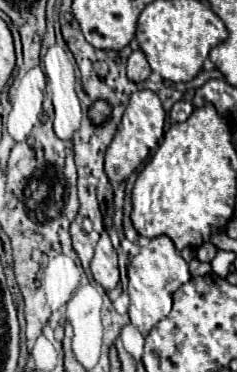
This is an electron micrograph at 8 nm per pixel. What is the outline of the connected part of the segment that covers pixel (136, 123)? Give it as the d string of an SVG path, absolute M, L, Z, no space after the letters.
M139 89L139 91L131 93L129 105L123 113L123 119L117 127L117 133L105 153L107 177L111 179L111 183L125 181L149 157L153 147L157 147L159 139L163 137L163 125L165 125L165 111L163 111L159 97L149 89Z

